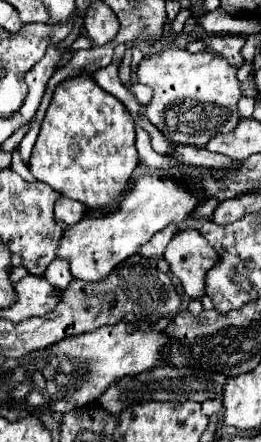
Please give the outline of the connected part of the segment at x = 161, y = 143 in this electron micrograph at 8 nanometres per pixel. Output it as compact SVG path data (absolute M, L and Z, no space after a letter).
M141 118L141 120L137 120L147 132L149 132L149 136L151 136L151 144L153 144L153 150L155 152L159 152L159 154L171 154L171 152L175 152L175 146L165 138L165 136L161 136L161 132L147 120L147 118Z

